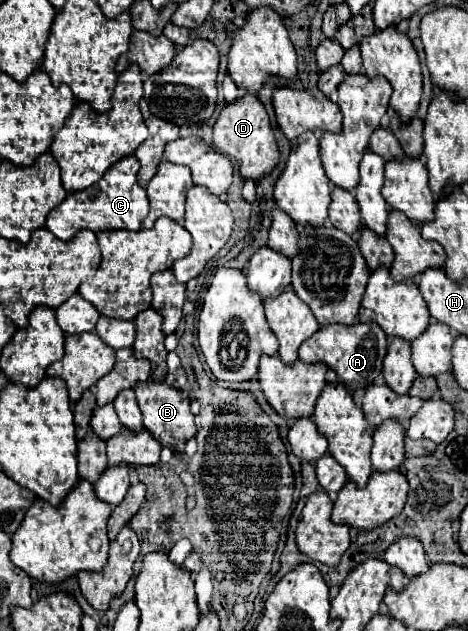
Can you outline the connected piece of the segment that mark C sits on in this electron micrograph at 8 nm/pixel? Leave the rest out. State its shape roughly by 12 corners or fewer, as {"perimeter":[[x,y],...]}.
{"perimeter":[[125,156],[97,184],[49,212],[45,228],[71,240],[83,228],[139,230],[149,212]]}

